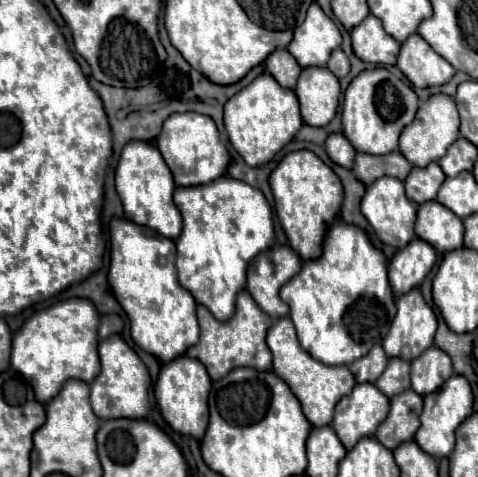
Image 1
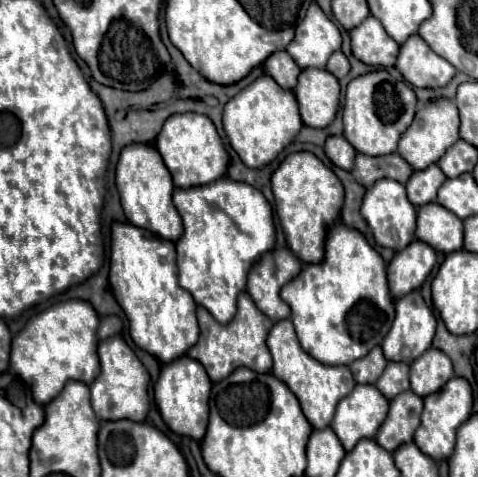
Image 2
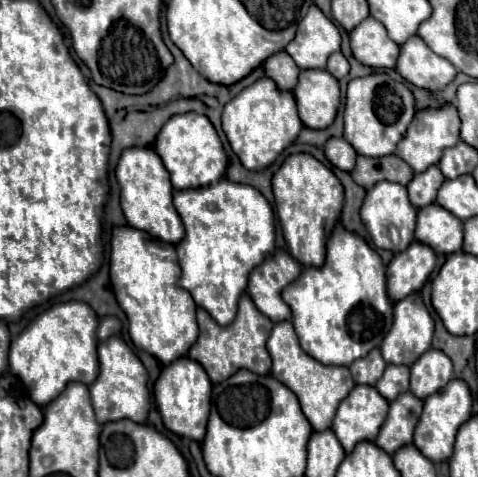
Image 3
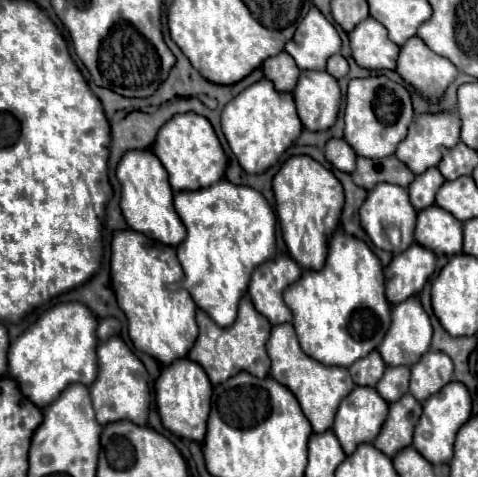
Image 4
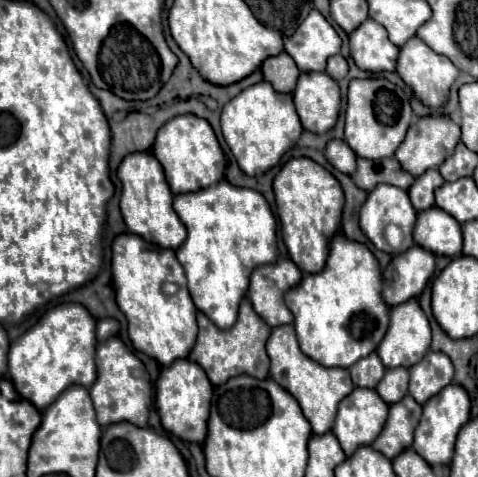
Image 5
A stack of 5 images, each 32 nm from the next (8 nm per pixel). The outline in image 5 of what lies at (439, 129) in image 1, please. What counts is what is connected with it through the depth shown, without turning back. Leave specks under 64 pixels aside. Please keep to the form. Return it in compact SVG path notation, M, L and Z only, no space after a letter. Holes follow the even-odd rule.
M422 116L416 124L408 128L408 134L400 148L396 150L396 160L402 164L406 172L412 176L420 176L430 168L438 168L448 154L452 154L452 148L460 142L460 126L448 118L448 116Z

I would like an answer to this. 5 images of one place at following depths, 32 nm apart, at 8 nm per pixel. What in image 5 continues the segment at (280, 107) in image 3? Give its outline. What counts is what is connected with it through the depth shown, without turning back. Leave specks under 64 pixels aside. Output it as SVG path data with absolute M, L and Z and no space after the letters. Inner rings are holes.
M266 80L248 86L246 90L242 90L236 98L232 98L224 108L222 108L222 134L226 138L226 144L230 146L234 158L238 160L240 168L248 174L248 176L260 176L266 170L270 170L272 166L276 166L282 158L282 154L286 150L290 150L296 140L302 134L302 124L300 118L296 116L296 108L292 104L292 96L290 94L280 94L272 88L272 84L268 84Z

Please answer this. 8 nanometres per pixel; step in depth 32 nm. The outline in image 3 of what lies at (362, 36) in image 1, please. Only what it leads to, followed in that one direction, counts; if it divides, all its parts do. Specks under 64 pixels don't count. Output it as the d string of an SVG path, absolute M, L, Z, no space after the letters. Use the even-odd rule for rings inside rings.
M368 16L350 32L352 54L358 62L372 68L394 68L398 58L398 44L388 40L384 26Z

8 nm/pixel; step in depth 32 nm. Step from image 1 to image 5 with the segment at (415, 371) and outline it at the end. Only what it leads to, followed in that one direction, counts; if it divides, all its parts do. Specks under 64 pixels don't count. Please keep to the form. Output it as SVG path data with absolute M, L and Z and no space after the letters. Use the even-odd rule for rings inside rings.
M430 350L424 360L410 368L410 394L418 404L424 404L428 398L440 392L440 388L448 386L452 382L452 376L452 360L442 352Z

